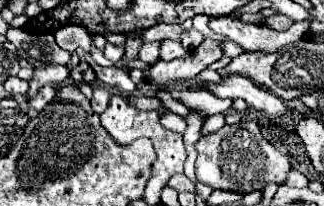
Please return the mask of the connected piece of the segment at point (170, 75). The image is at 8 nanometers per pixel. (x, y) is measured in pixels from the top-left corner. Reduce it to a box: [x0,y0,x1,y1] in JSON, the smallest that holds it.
[146,38,222,88]

